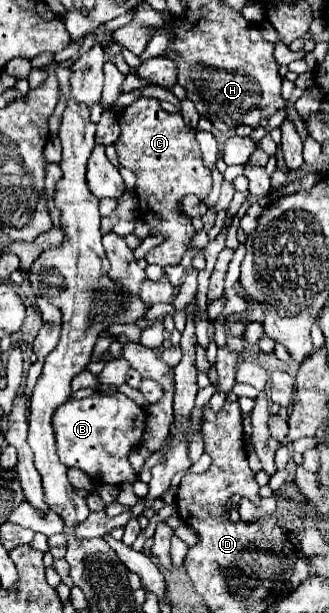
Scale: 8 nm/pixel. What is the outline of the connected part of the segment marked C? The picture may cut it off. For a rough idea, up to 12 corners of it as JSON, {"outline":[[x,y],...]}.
{"outline":[[156,99],[118,117],[140,215],[166,241],[144,259],[178,265],[196,229],[188,193],[212,189],[196,129]]}

